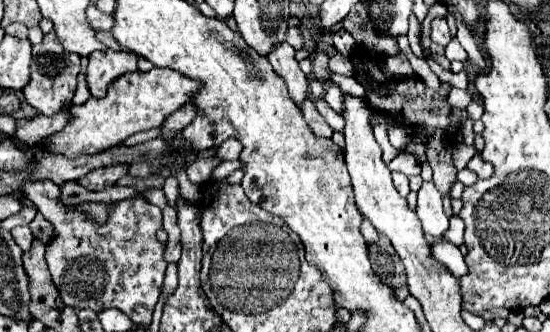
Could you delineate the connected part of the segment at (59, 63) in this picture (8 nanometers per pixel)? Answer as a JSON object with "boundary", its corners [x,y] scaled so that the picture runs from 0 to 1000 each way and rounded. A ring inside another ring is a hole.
{"boundary":[[[95,90],[95,96],[80,102],[80,120],[73,133],[62,133],[58,175],[62,175],[62,187],[58,187],[55,253],[44,265],[47,307],[55,319],[62,319],[73,343],[95,349],[98,337],[105,337],[105,325],[120,319],[138,277],[138,229],[145,217],[145,169],[135,157],[120,157],[113,127],[105,127],[105,108]]]}

